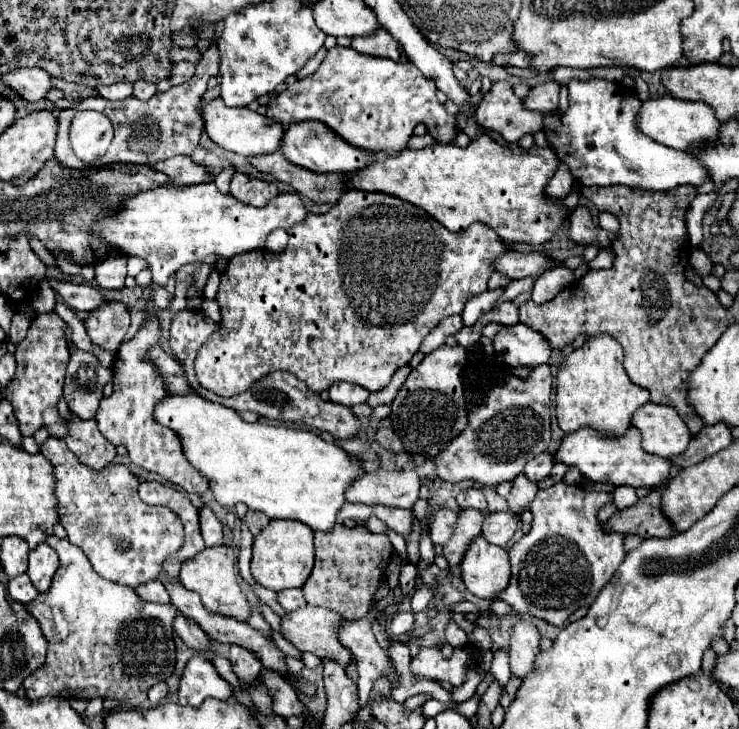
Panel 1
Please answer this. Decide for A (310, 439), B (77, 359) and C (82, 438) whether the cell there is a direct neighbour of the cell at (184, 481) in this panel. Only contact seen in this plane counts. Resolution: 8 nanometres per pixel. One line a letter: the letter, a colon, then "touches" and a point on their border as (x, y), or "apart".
A: touches (179, 439)
B: touches (98, 407)
C: touches (103, 434)

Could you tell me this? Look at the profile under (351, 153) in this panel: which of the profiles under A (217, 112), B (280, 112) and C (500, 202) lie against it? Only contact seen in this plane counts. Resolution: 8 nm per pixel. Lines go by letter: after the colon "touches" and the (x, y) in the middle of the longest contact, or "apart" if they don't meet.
A: touches (283, 138)
B: touches (336, 133)
C: touches (365, 166)

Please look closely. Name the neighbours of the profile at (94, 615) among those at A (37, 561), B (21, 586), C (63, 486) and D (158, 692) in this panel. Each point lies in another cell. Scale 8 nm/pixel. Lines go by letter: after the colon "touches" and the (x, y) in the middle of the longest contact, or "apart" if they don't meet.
A: touches (56, 567)
B: touches (32, 599)
C: touches (94, 569)
D: touches (150, 688)

